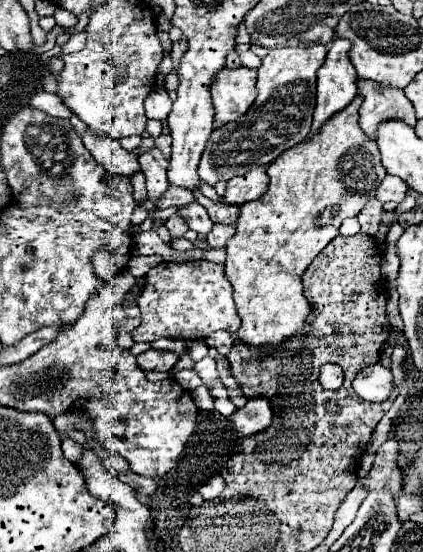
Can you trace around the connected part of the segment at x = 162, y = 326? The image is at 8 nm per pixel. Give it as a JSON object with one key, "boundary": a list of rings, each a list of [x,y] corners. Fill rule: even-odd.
{"boundary":[[[161,262],[145,276],[145,288],[139,296],[141,324],[133,330],[135,342],[153,342],[157,338],[199,340],[215,330],[237,332],[239,316],[233,304],[231,284],[223,272],[223,264],[197,262]]]}

